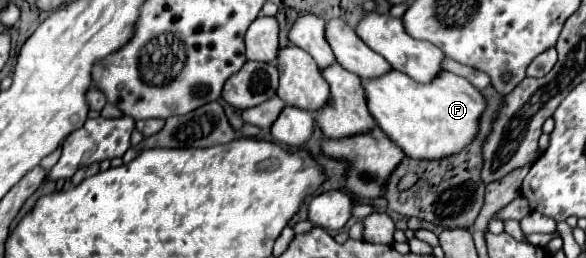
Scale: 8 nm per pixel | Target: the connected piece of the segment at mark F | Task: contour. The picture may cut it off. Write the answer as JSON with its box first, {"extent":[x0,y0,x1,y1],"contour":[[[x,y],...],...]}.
{"extent":[364,69,486,161],"contour":[[[392,69],[384,77],[368,81],[364,87],[370,113],[378,127],[412,159],[434,161],[458,155],[476,139],[480,117],[486,111],[484,95],[468,79],[450,71],[442,71],[436,81],[424,85]]]}

